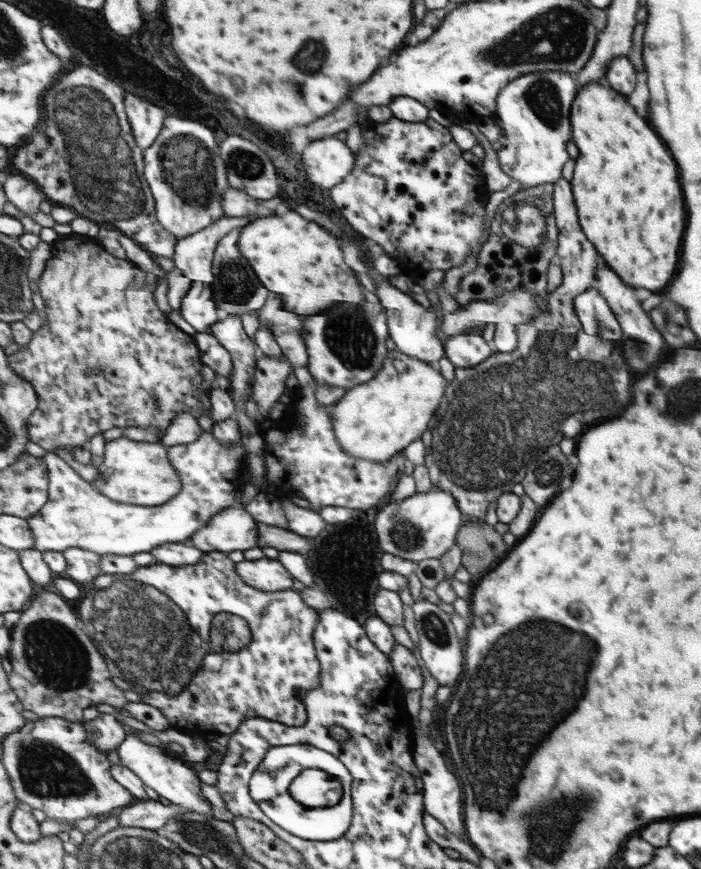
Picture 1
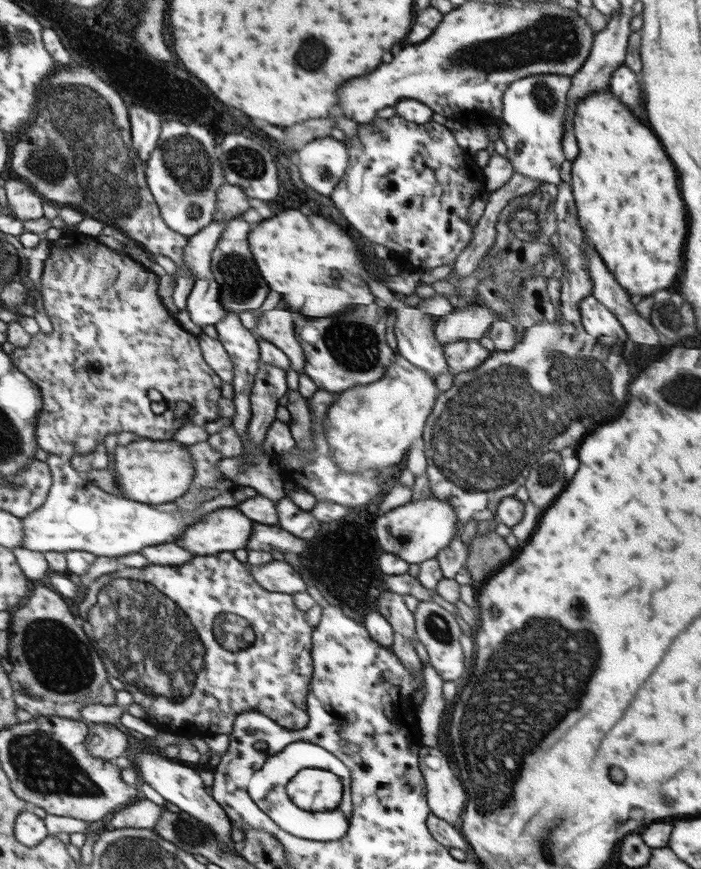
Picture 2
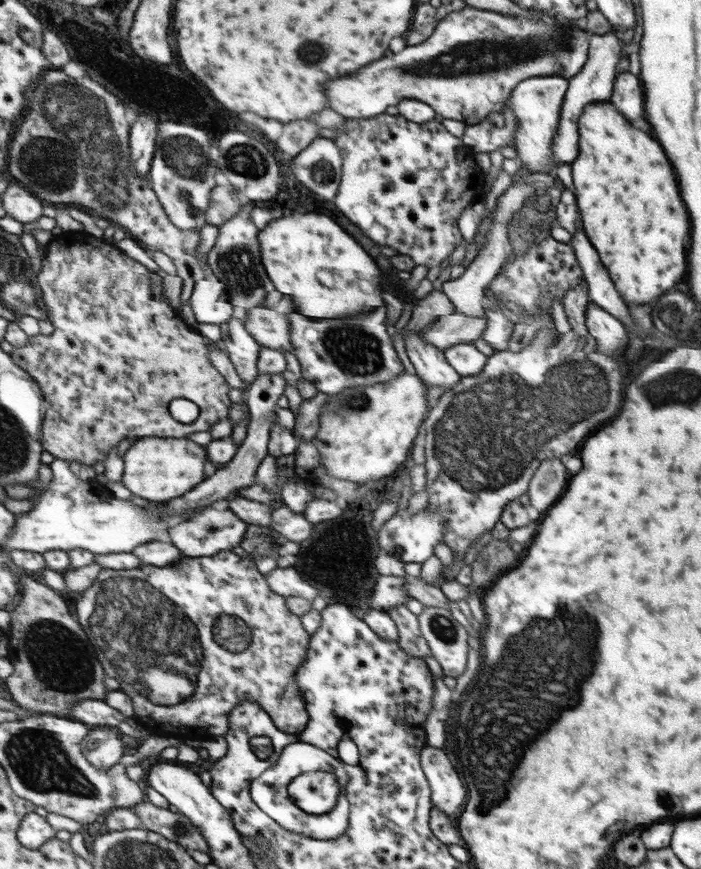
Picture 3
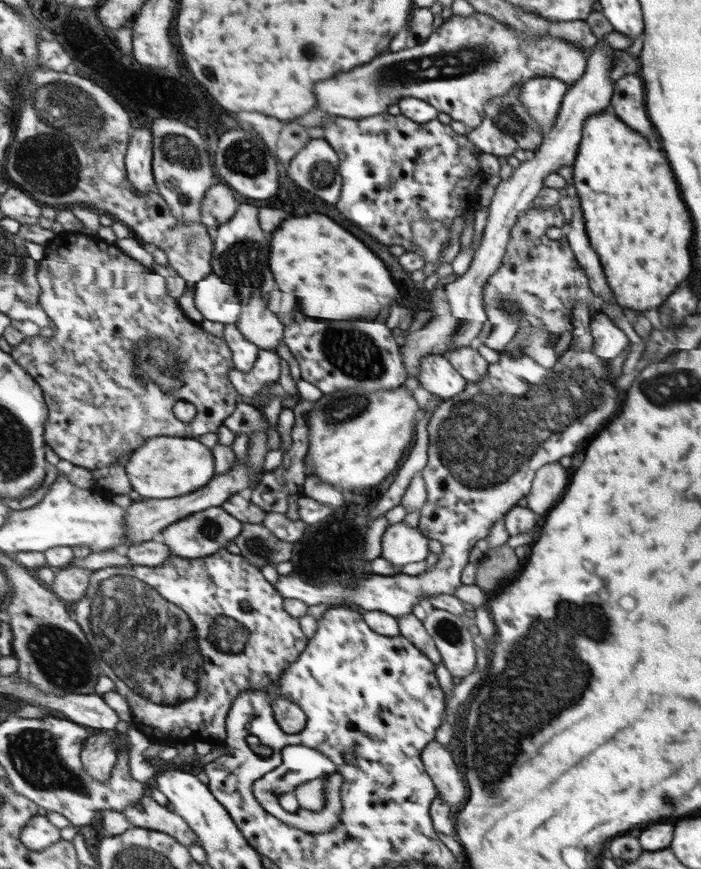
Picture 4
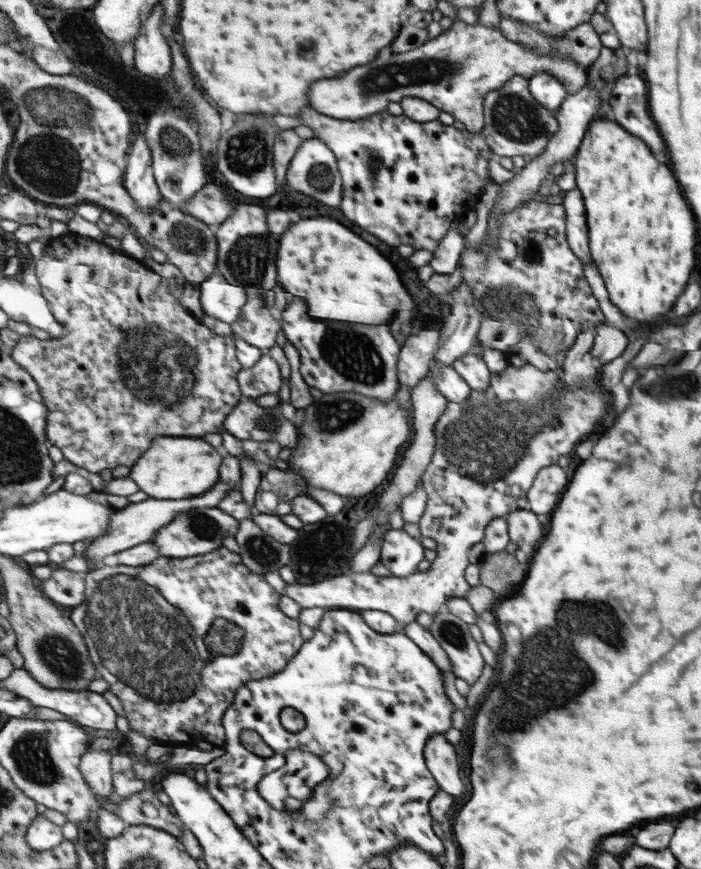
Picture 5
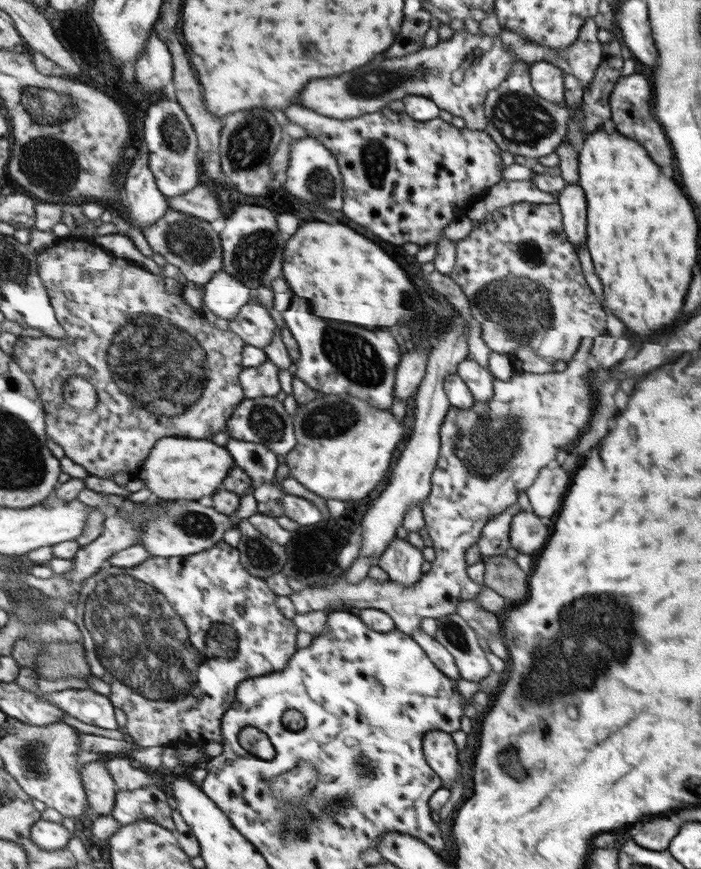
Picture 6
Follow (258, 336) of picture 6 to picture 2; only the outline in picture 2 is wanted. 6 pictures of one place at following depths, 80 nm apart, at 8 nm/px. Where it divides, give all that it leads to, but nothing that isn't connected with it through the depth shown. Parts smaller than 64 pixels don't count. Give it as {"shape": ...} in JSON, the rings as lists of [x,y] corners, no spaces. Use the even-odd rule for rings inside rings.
{"shape":[[[289,308],[263,311],[254,328],[263,340],[278,346],[291,361],[291,368],[299,374],[305,366],[305,353],[296,335],[295,323]]]}

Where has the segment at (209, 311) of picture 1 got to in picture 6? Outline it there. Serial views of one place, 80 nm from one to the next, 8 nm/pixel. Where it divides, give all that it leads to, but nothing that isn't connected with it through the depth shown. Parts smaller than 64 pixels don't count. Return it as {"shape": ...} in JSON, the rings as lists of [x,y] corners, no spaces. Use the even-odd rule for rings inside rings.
{"shape":[[[223,270],[205,285],[203,303],[213,314],[232,321],[243,307],[254,302],[254,291]]]}

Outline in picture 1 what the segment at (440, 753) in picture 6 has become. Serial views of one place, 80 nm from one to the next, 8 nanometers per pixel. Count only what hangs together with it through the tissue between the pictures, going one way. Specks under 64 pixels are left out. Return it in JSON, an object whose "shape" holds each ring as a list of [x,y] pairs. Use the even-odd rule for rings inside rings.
{"shape":[[[409,690],[404,696],[405,706],[413,718],[413,734],[416,735],[414,745],[415,745],[415,760],[418,763],[419,771],[422,773],[423,782],[425,785],[425,796],[424,801],[426,804],[425,814],[430,814],[433,818],[436,818],[450,833],[468,842],[466,837],[466,830],[463,830],[463,823],[465,819],[465,814],[461,814],[461,788],[455,780],[455,776],[447,770],[441,754],[431,746],[431,742],[427,740],[427,734],[420,728],[420,694],[419,690]]]}

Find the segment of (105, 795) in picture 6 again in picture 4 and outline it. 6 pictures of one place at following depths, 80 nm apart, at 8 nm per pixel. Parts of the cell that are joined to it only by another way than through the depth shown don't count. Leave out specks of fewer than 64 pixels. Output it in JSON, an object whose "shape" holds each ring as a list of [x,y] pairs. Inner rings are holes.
{"shape":[[[96,730],[92,731],[92,735],[85,741],[82,761],[91,777],[99,780],[99,783],[107,783],[119,755],[116,742],[104,734],[104,731]]]}

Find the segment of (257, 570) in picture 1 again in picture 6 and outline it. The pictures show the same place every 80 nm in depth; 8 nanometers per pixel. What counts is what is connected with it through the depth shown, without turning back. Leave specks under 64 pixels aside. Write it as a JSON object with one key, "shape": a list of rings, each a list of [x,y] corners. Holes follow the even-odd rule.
{"shape":[[[584,336],[574,358],[566,363],[564,371],[552,370],[545,374],[521,372],[521,374],[513,374],[511,380],[495,379],[492,381],[493,394],[487,402],[475,400],[472,410],[449,407],[438,430],[438,457],[435,468],[431,471],[430,491],[422,506],[426,520],[425,530],[432,540],[434,559],[430,562],[429,571],[423,573],[422,580],[418,584],[404,586],[394,580],[379,582],[370,576],[359,584],[351,584],[343,576],[330,586],[306,587],[299,593],[294,592],[290,597],[295,603],[297,612],[307,614],[314,610],[358,611],[374,608],[390,614],[396,622],[397,630],[413,637],[413,633],[417,633],[421,628],[423,618],[437,619],[455,614],[458,602],[475,598],[483,585],[478,585],[466,575],[463,553],[469,546],[478,542],[485,524],[515,503],[517,493],[531,486],[539,470],[547,462],[551,462],[559,450],[565,451],[565,444],[569,450],[569,444],[587,428],[589,416],[595,408],[593,402],[597,402],[595,397],[597,389],[591,388],[590,382],[590,374],[595,369],[590,361],[591,347],[592,337]]]}

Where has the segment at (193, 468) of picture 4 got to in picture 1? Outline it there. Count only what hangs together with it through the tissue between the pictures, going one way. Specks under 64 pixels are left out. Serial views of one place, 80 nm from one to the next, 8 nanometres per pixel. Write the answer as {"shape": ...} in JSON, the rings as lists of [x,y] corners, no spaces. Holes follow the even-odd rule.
{"shape":[[[122,436],[106,443],[103,454],[103,462],[97,465],[100,477],[91,484],[113,500],[151,508],[169,502],[182,491],[182,478],[163,443],[137,442]]]}

